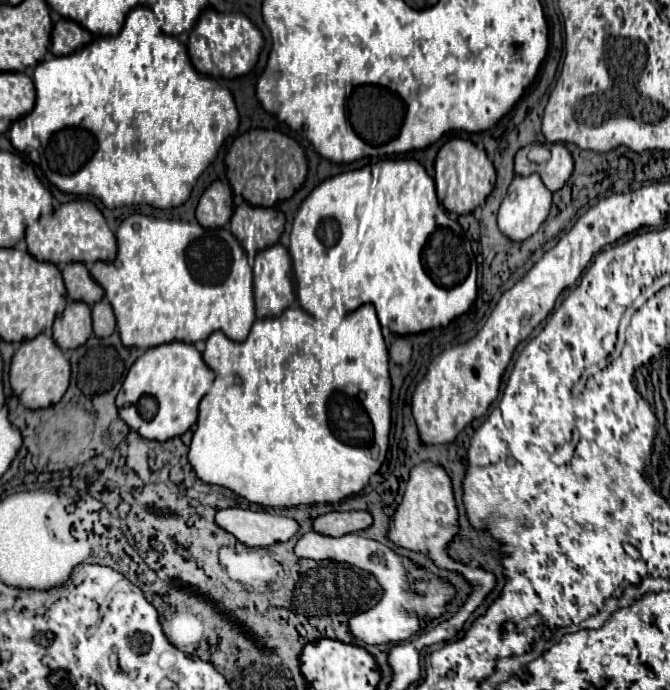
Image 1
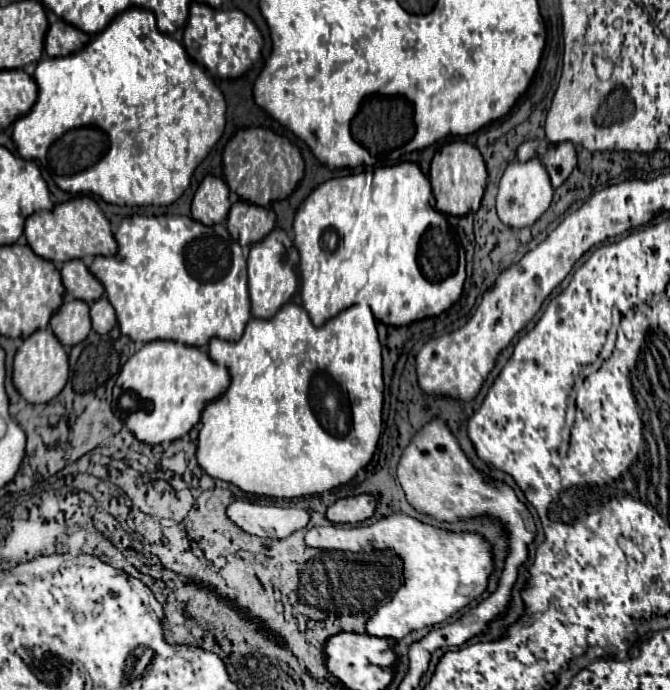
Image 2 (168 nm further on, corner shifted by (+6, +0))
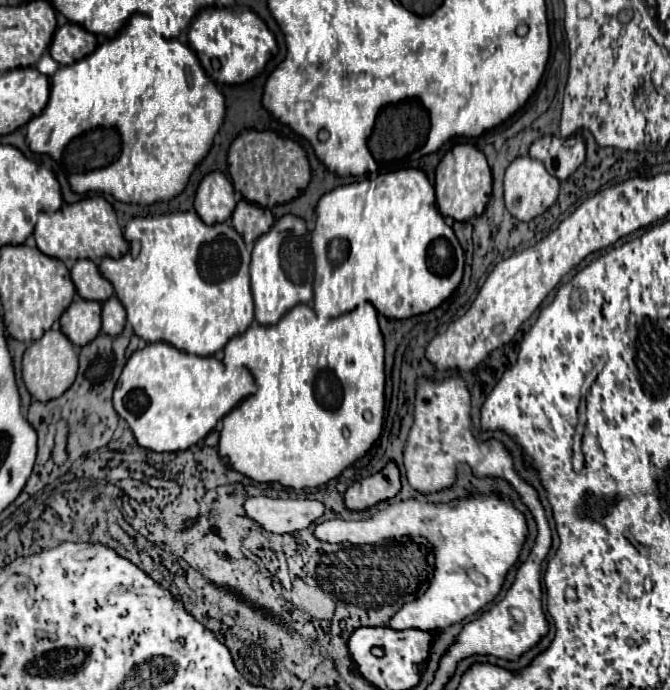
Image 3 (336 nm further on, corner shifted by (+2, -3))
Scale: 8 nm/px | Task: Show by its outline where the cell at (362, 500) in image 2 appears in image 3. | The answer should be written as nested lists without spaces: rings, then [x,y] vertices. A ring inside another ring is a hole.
[[[388,463],[380,473],[356,481],[344,495],[344,505],[350,511],[366,511],[380,501],[394,497],[400,491],[400,471],[394,463]]]

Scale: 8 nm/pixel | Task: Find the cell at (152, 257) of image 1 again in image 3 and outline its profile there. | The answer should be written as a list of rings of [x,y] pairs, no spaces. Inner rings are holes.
[[[196,211],[170,213],[160,217],[134,217],[124,227],[130,251],[120,259],[102,259],[100,273],[114,285],[126,309],[134,333],[148,343],[164,341],[194,355],[214,355],[232,337],[242,335],[254,321],[254,301],[250,293],[250,253],[240,233],[226,225],[206,225]]]

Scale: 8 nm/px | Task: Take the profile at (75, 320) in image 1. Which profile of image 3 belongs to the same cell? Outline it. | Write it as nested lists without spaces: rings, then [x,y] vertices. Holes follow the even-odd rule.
[[[76,297],[60,317],[62,333],[76,347],[88,345],[100,331],[100,311],[102,305],[98,301],[86,301]]]

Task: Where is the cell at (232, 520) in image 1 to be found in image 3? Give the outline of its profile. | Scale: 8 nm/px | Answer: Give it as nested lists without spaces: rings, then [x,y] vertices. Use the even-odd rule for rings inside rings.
[[[250,497],[244,503],[246,515],[268,533],[296,533],[312,525],[324,513],[320,501]]]

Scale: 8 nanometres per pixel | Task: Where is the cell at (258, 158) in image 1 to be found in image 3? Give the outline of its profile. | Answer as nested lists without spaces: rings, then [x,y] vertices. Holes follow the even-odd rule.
[[[244,131],[240,133],[228,151],[228,171],[232,177],[234,189],[250,203],[272,209],[278,203],[288,203],[296,199],[310,181],[310,165],[304,149],[286,137],[280,137],[272,131]],[[278,157],[278,165],[274,159]]]

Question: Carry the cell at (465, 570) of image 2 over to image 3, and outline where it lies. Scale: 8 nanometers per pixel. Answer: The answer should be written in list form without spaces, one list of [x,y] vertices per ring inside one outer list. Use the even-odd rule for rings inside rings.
[[[474,495],[438,505],[408,499],[392,503],[388,509],[382,509],[364,521],[330,519],[314,529],[316,539],[326,543],[372,545],[386,539],[402,539],[404,535],[424,537],[432,543],[434,579],[422,597],[402,605],[402,609],[388,621],[388,627],[394,631],[446,629],[480,611],[500,593],[506,573],[518,561],[526,533],[528,527],[524,515],[516,511],[508,499],[488,495]]]

